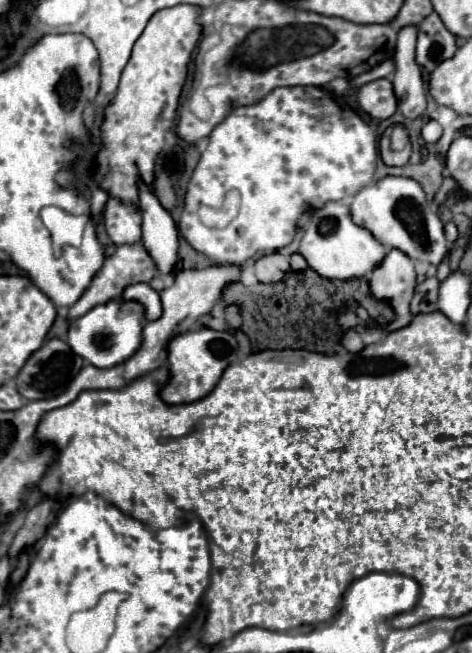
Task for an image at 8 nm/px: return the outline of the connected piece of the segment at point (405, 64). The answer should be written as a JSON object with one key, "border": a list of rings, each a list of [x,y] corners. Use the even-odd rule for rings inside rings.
{"border":[[[406,25],[400,29],[394,53],[396,73],[392,79],[398,97],[398,109],[410,119],[420,117],[428,103],[424,91],[424,77],[416,61],[416,35],[418,29],[414,25]]]}

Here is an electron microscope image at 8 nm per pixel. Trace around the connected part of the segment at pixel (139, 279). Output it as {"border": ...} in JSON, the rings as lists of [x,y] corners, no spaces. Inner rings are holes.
{"border":[[[136,241],[136,243],[132,243],[132,245],[120,245],[120,247],[114,251],[114,255],[106,259],[104,267],[98,271],[98,275],[94,277],[94,281],[92,281],[92,285],[86,289],[86,293],[76,301],[76,305],[70,307],[68,317],[70,317],[70,319],[76,319],[76,317],[84,315],[86,311],[90,311],[94,305],[106,303],[106,301],[110,301],[110,299],[118,299],[128,285],[148,283],[156,273],[158,273],[156,263],[152,261],[152,257],[150,257],[150,253],[146,251],[146,247],[144,247],[142,241]]]}

